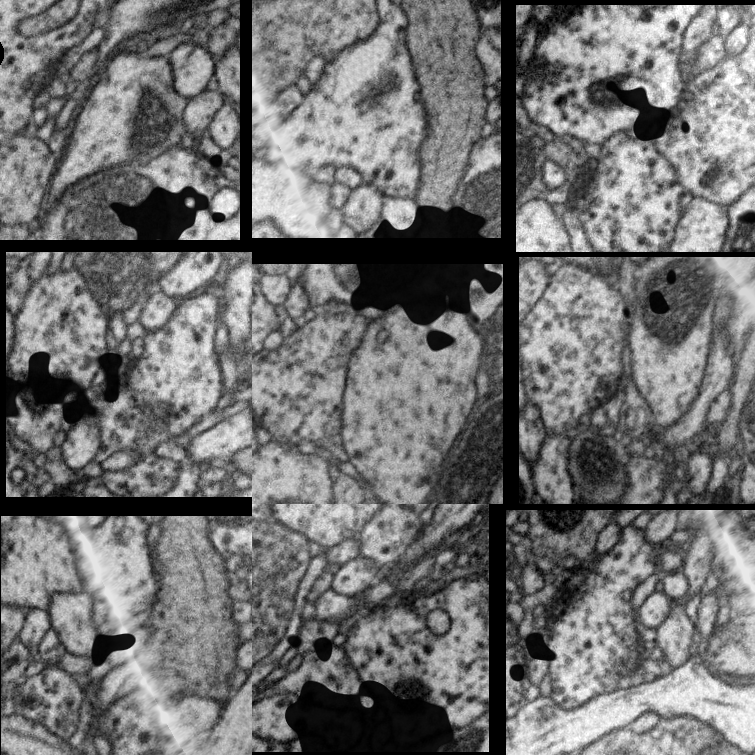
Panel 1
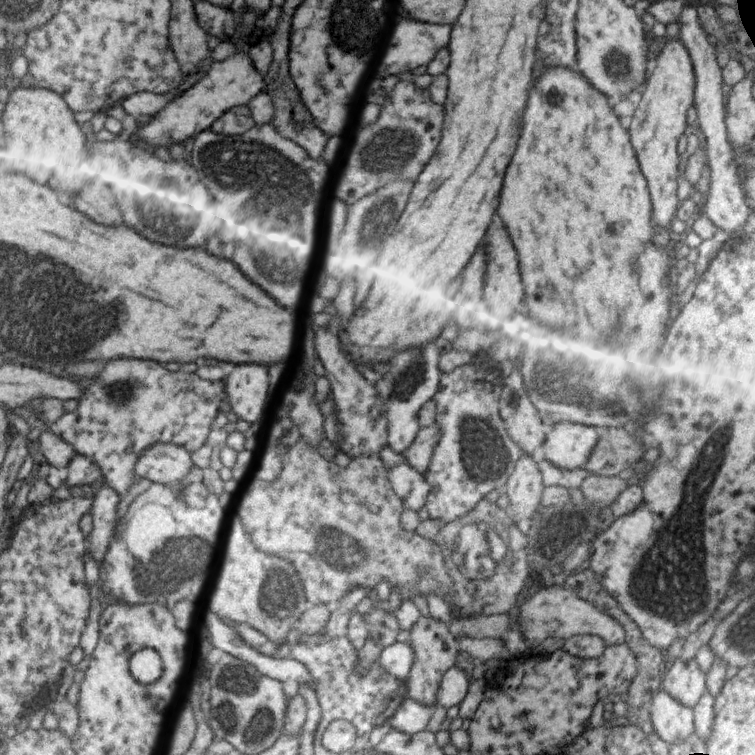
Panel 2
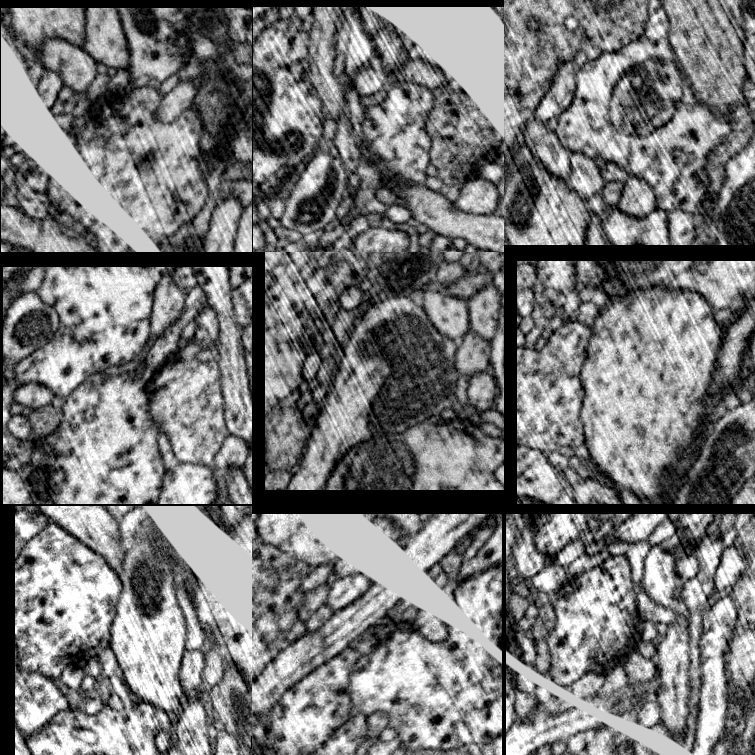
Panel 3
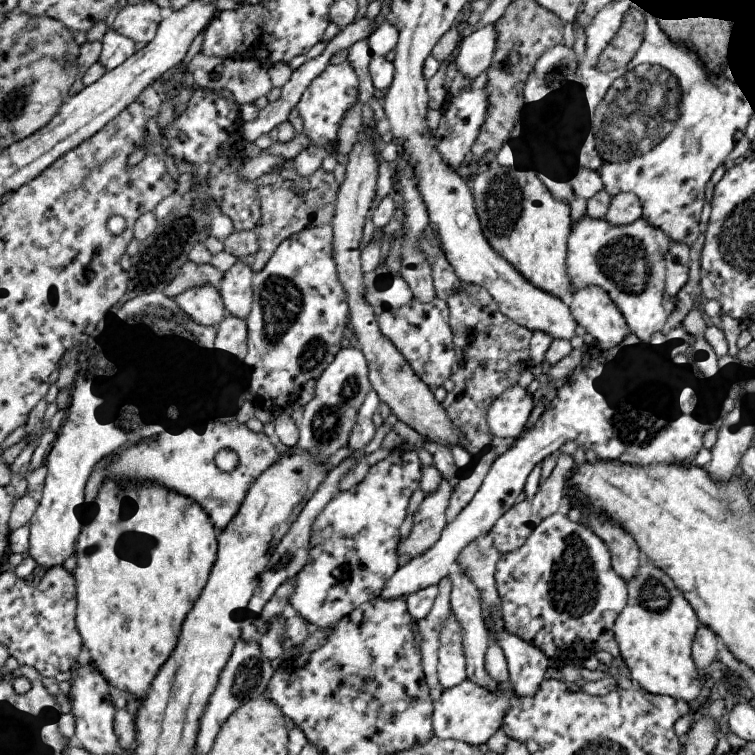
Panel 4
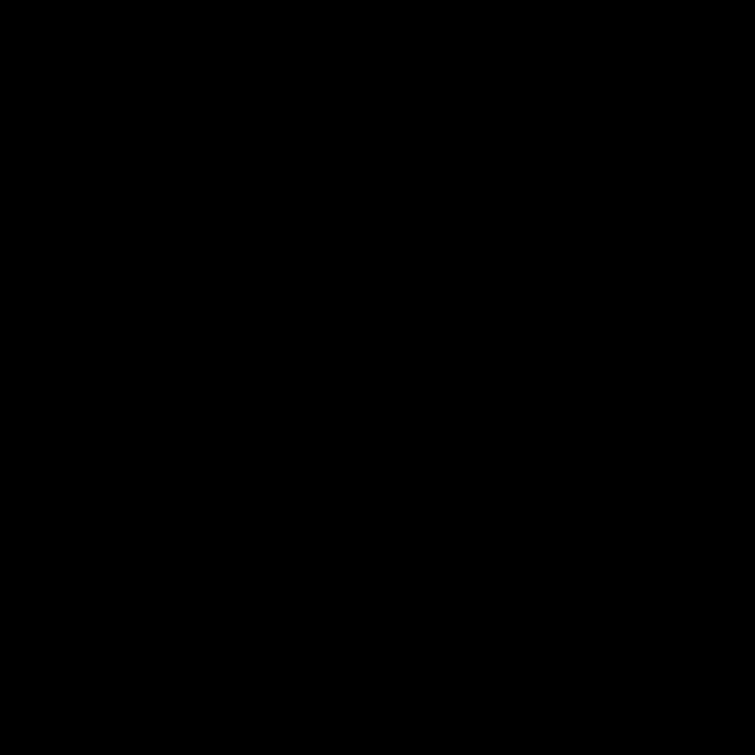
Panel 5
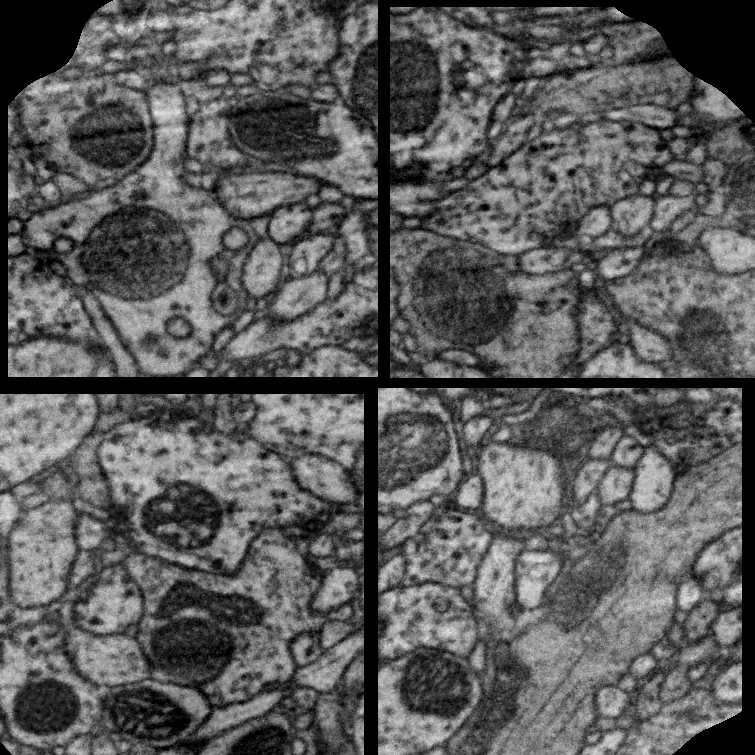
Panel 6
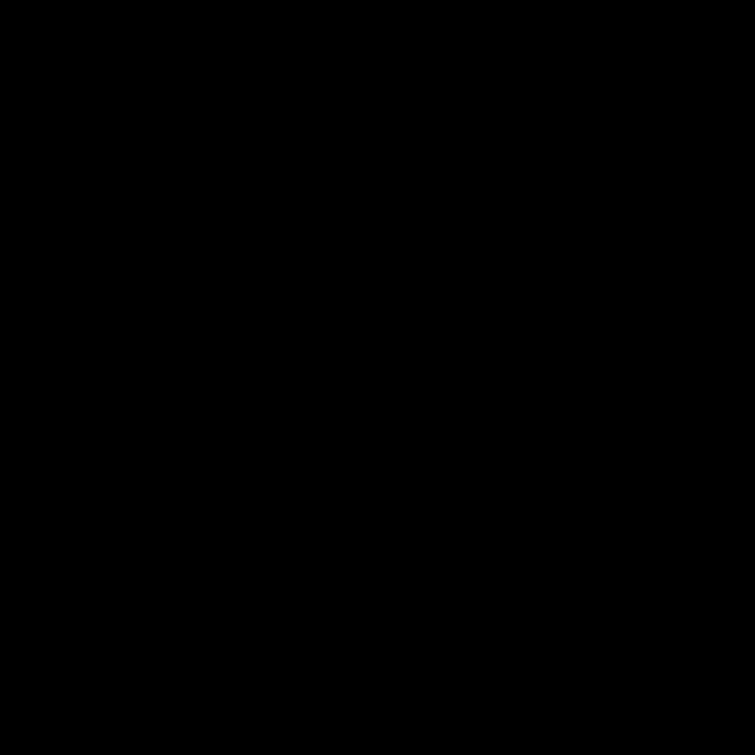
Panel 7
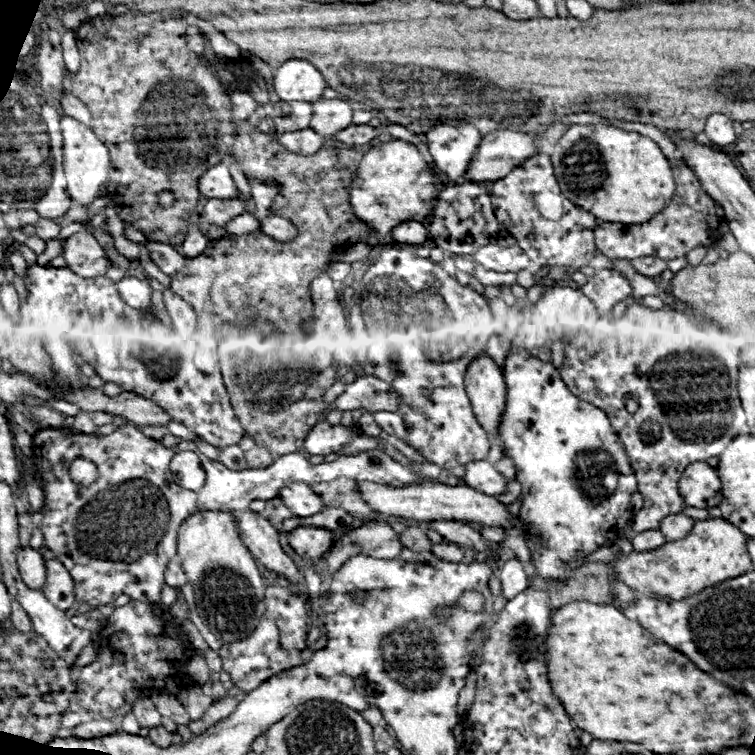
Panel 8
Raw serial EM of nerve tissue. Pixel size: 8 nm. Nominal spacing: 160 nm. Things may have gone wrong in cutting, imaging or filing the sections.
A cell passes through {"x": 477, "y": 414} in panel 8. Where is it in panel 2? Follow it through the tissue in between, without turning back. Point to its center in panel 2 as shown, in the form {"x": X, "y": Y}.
{"x": 246, "y": 386}

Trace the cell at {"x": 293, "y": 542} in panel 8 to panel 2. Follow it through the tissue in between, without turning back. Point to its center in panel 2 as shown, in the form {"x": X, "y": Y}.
{"x": 566, "y": 445}

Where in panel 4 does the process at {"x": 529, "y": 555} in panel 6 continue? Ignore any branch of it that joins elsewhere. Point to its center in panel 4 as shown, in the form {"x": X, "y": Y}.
{"x": 628, "y": 262}

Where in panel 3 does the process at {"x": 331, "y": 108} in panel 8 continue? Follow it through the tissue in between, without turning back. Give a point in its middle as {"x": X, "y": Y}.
{"x": 638, "y": 199}

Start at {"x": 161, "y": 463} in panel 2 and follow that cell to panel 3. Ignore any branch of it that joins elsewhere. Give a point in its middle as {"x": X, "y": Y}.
{"x": 104, "y": 41}

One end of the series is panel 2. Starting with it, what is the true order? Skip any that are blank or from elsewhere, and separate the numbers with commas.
2, 4, 3, 1, 6, 8

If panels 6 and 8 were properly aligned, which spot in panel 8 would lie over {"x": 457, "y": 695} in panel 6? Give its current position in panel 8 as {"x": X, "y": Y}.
{"x": 584, "y": 139}

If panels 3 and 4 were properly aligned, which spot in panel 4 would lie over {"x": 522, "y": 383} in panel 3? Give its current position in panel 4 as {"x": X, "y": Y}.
{"x": 22, "y": 607}

